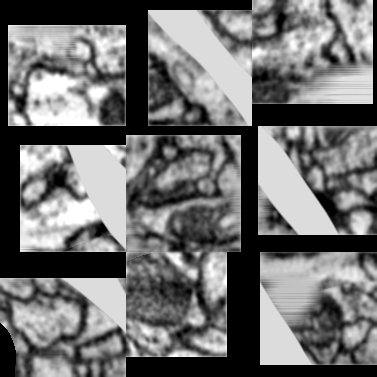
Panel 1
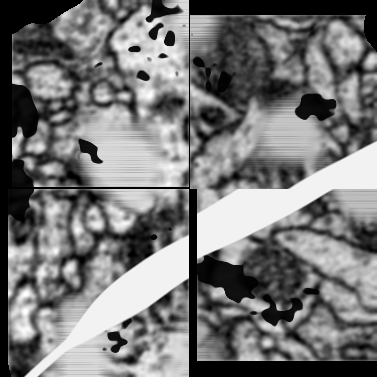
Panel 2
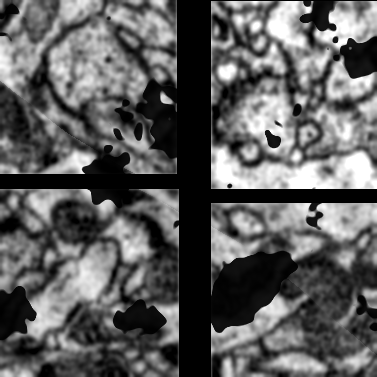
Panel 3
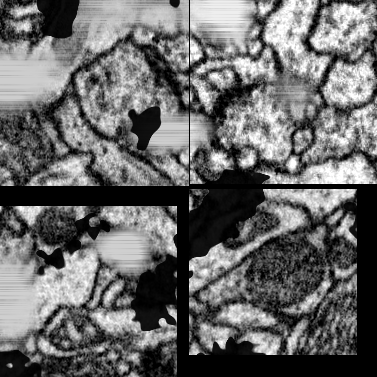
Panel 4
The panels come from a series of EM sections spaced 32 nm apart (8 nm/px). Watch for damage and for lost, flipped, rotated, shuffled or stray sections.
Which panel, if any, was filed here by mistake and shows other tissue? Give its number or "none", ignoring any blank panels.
none

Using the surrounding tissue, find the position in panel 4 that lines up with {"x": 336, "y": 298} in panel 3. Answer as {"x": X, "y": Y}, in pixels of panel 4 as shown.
{"x": 310, "y": 273}

